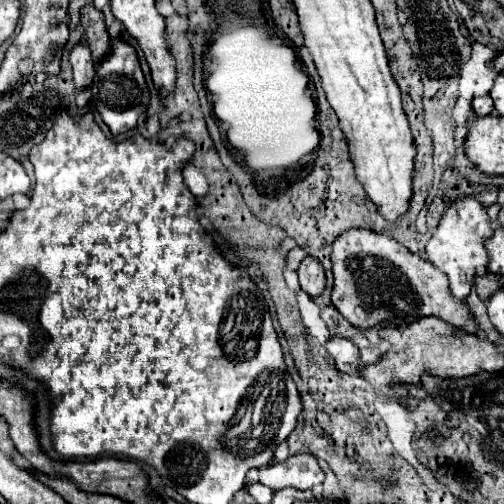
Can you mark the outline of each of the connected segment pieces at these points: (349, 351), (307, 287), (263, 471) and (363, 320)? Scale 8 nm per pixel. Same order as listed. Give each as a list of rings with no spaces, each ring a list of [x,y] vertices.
[[[330,338],[330,342],[326,344],[326,350],[328,354],[334,358],[336,362],[336,368],[344,374],[354,374],[354,376],[360,376],[360,370],[364,368],[362,360],[360,360],[360,354],[358,354],[358,348],[348,342],[346,338]]]
[[[306,256],[306,258],[300,262],[298,276],[300,276],[300,288],[302,288],[306,294],[310,294],[312,298],[314,298],[314,296],[320,296],[320,292],[322,292],[324,286],[326,286],[326,276],[324,276],[322,264],[320,264],[316,258]]]
[[[312,454],[288,456],[282,464],[268,464],[260,468],[258,474],[260,482],[274,492],[288,486],[298,490],[310,490],[324,482],[324,472]]]
[[[350,228],[334,240],[332,250],[332,304],[336,310],[356,328],[368,330],[374,326],[408,326],[422,316],[436,316],[456,328],[476,330],[468,306],[448,296],[448,280],[442,272],[436,272],[432,264],[412,254],[406,246],[390,236],[366,230]]]

